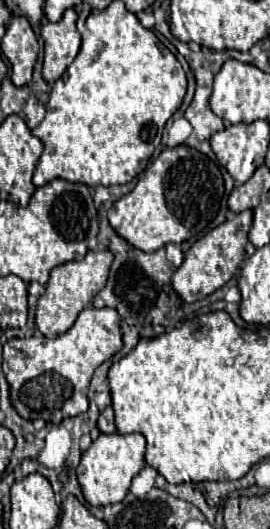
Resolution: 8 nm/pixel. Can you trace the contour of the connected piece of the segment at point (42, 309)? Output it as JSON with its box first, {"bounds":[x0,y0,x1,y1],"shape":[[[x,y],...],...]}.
{"bounds":[36,250,112,338],"shape":[[[90,250],[78,262],[66,262],[62,266],[56,266],[50,272],[50,280],[46,284],[44,296],[40,296],[36,304],[36,328],[46,338],[58,338],[64,332],[68,332],[76,322],[78,314],[82,312],[82,308],[86,308],[88,302],[92,302],[92,298],[104,288],[110,264],[112,264],[112,254],[108,250],[104,252]]]}

